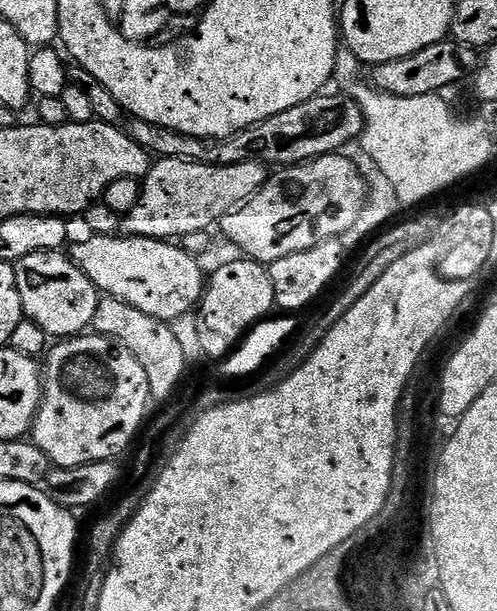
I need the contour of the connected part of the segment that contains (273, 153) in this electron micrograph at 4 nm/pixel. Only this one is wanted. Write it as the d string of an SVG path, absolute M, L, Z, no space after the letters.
M343 93L328 94L318 94L310 101L302 101L302 105L294 105L294 109L286 109L286 113L278 113L225 139L195 139L141 119L131 120L130 134L142 149L162 159L181 159L215 167L255 161L283 169L296 163L308 163L323 155L343 152L347 143L355 144L364 134L364 114L358 104Z

